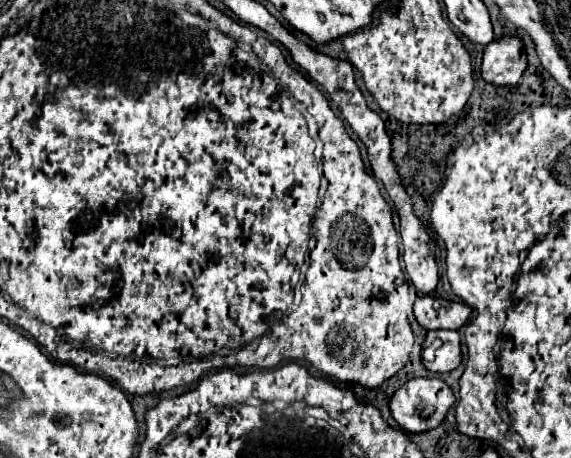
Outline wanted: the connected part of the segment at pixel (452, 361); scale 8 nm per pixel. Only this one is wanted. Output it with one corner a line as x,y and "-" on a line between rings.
434,330
434,332
428,332
426,344
430,344
432,338
440,338
442,346
434,352
436,354
434,362
424,362
424,366
430,372
450,372
450,370
454,370
462,362
458,332
454,332
454,330

